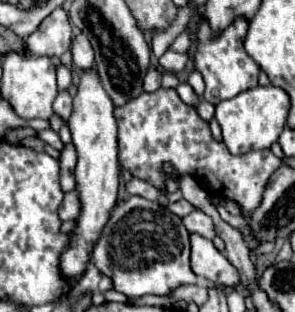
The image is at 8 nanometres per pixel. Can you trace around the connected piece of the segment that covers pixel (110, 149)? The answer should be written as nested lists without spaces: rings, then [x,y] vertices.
[[[87,70],[85,74],[81,74],[79,90],[77,90],[77,96],[73,98],[73,114],[67,126],[71,130],[73,146],[77,150],[75,180],[77,180],[81,212],[75,218],[75,228],[69,234],[69,246],[61,252],[61,274],[65,280],[73,282],[81,278],[89,266],[91,250],[99,240],[103,226],[109,220],[111,208],[117,202],[117,188],[119,188],[117,122],[113,116],[113,102],[103,90],[95,70]]]

